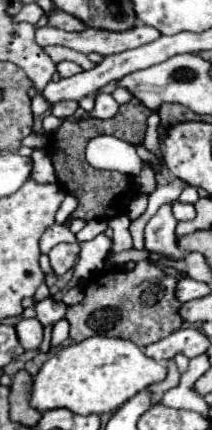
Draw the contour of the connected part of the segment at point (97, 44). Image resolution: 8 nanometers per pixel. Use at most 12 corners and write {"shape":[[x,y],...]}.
{"shape":[[147,25],[131,31],[69,33],[39,27],[37,43],[81,53],[113,55],[151,43],[161,33]]}

